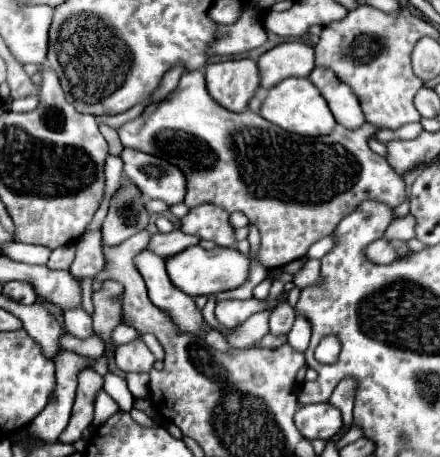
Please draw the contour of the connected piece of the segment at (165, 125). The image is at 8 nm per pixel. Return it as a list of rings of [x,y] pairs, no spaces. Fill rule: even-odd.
[[[200,70],[184,72],[178,88],[168,94],[166,100],[118,128],[124,148],[142,150],[180,168],[186,178],[184,204],[188,208],[212,202],[224,206],[228,212],[244,212],[250,224],[254,224],[260,232],[262,244],[258,260],[266,268],[286,266],[288,262],[302,258],[314,242],[336,230],[340,220],[354,212],[360,202],[374,198],[388,204],[390,208],[396,208],[406,198],[402,176],[394,172],[386,158],[374,154],[368,146],[368,136],[374,132],[376,128],[366,122],[360,130],[346,130],[338,124],[330,134],[316,138],[288,134],[252,110],[236,114],[222,108],[210,98],[204,74]]]

